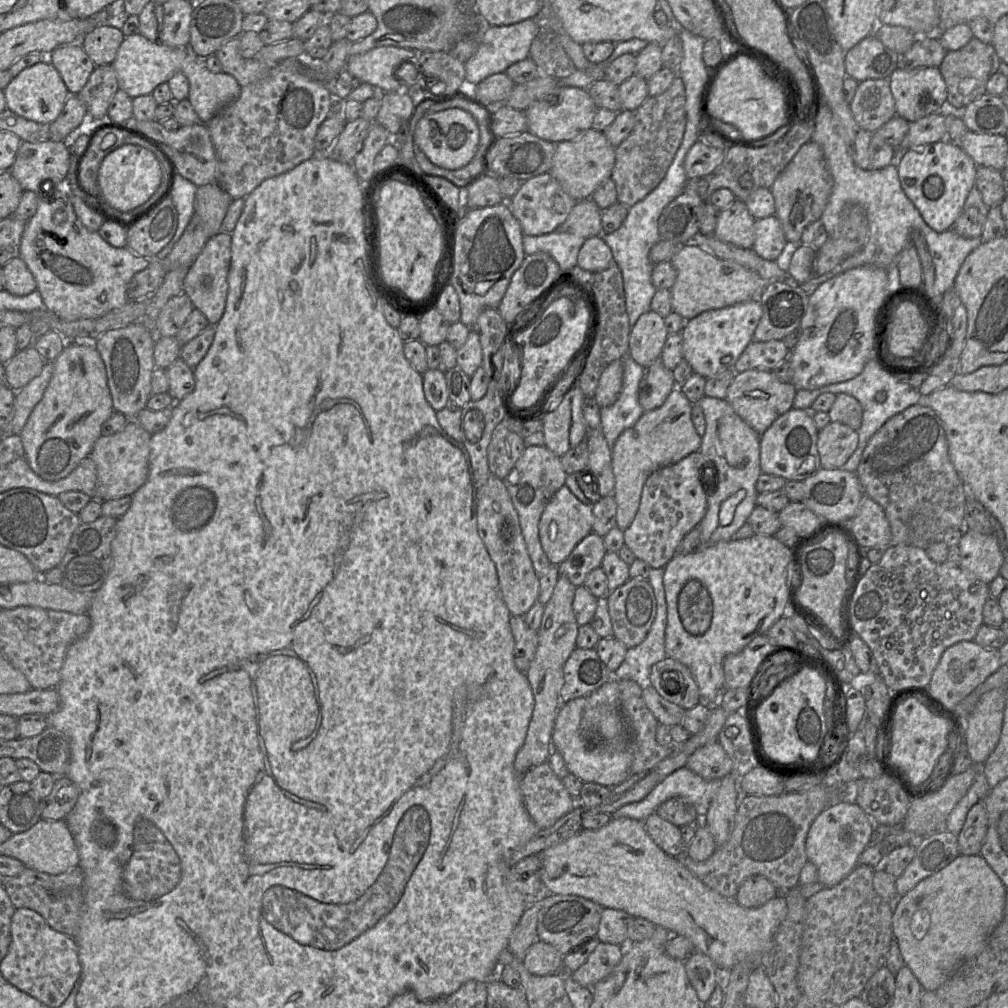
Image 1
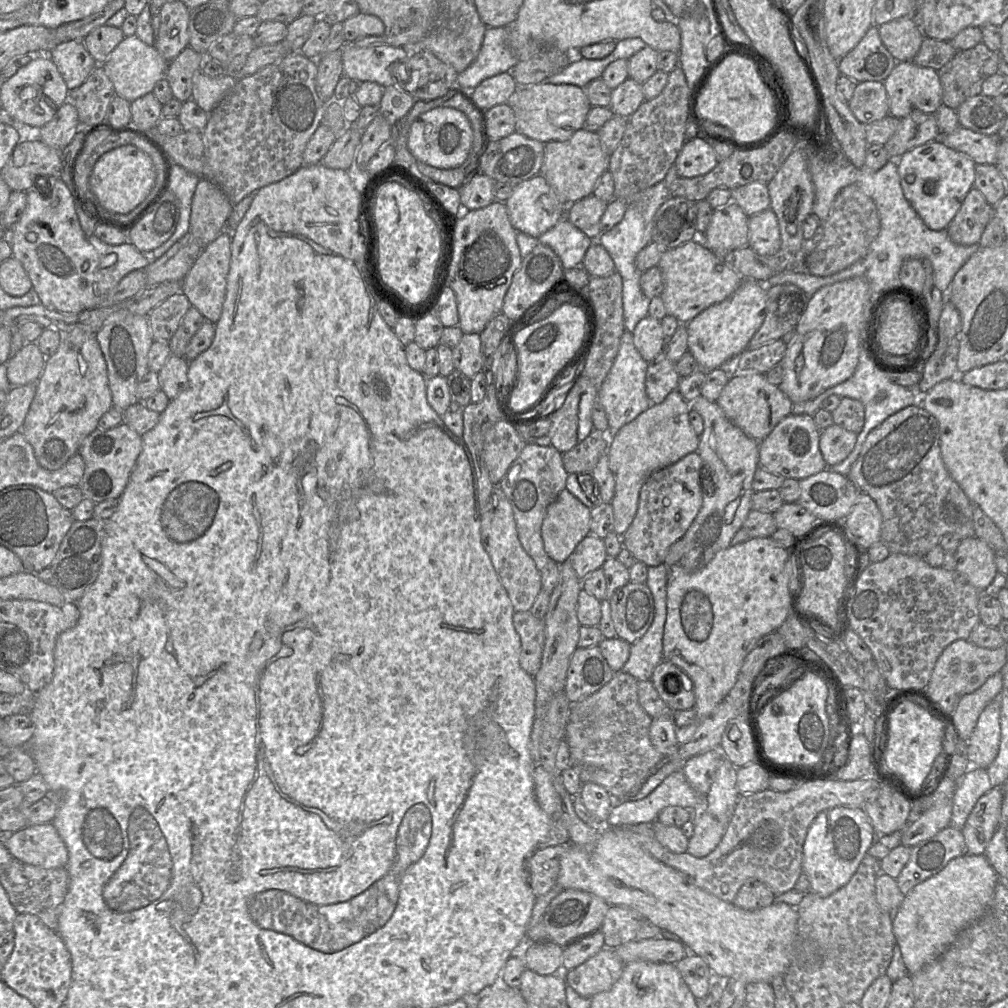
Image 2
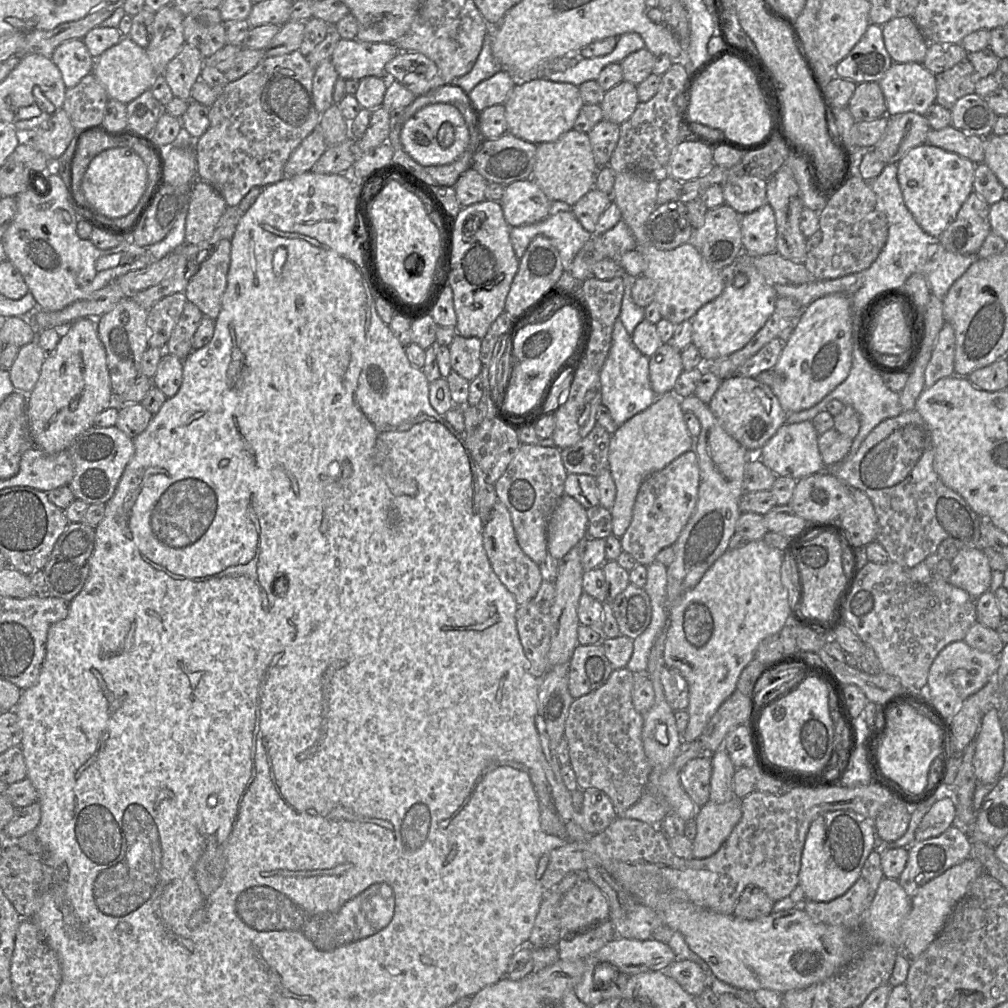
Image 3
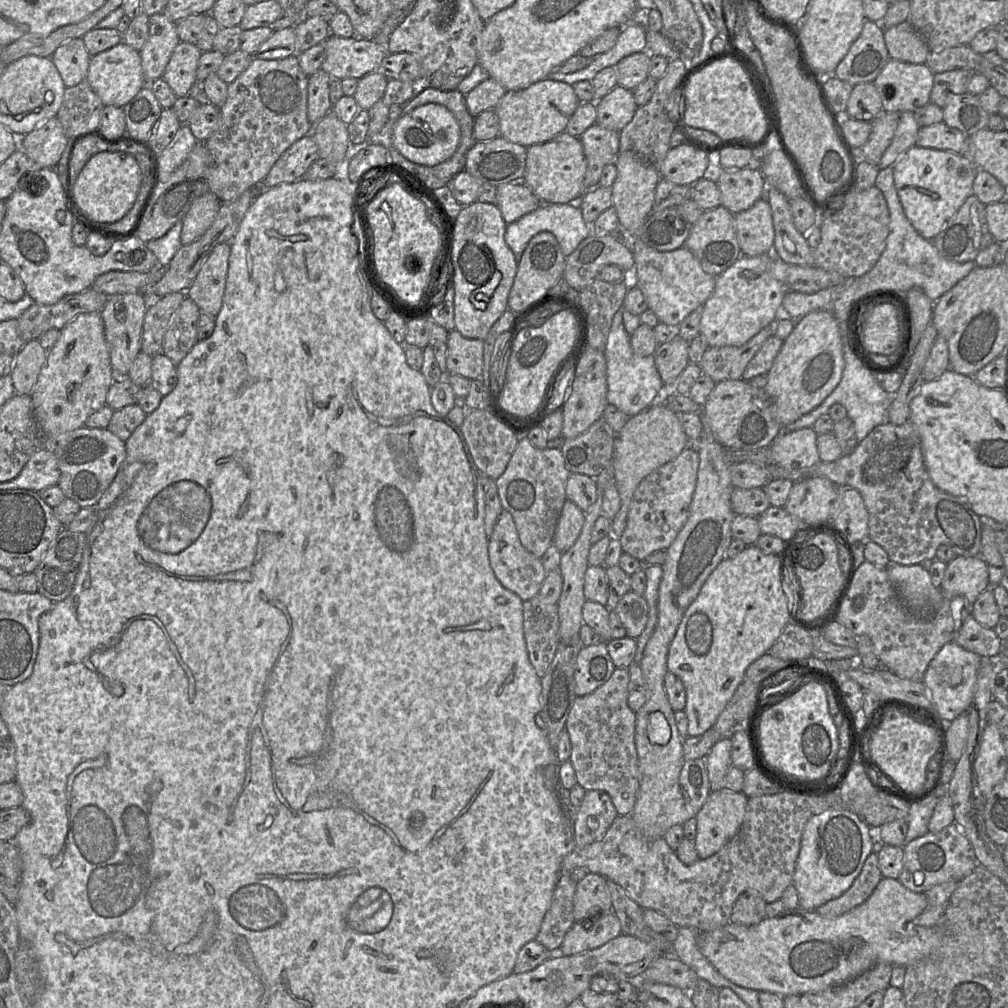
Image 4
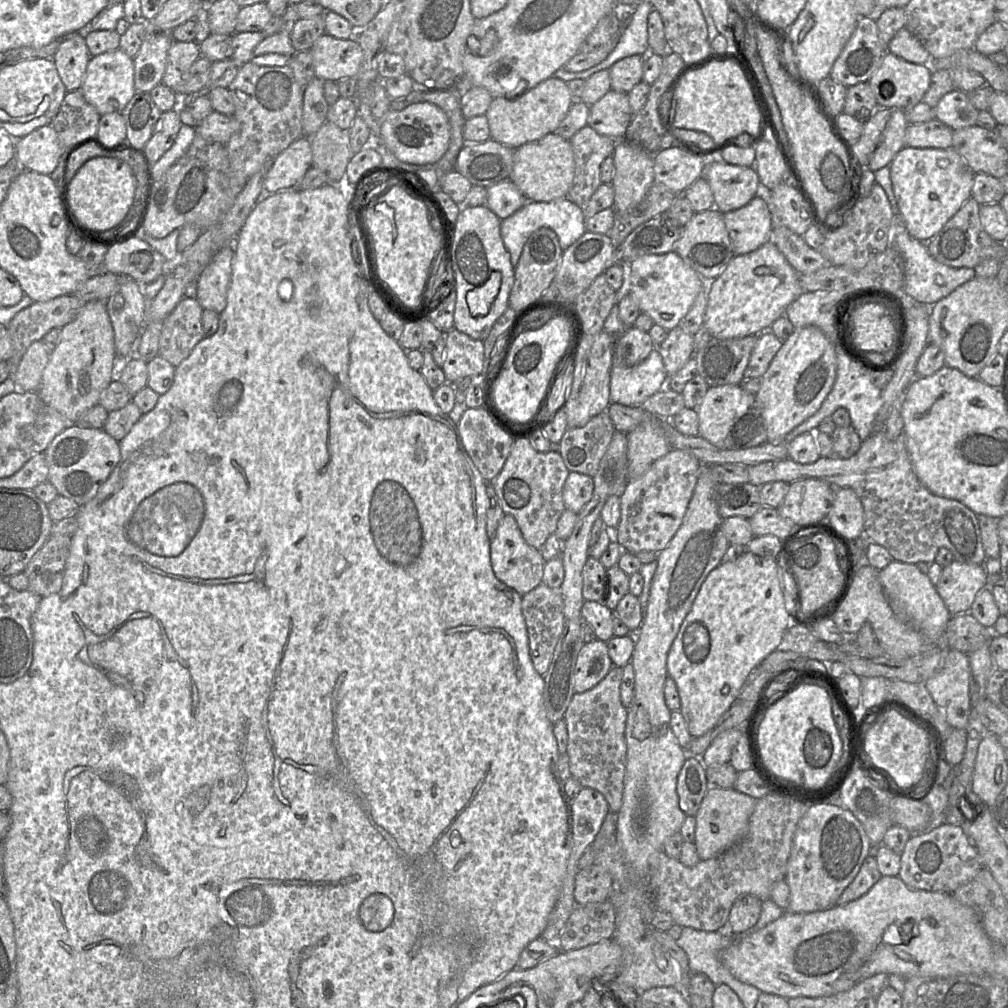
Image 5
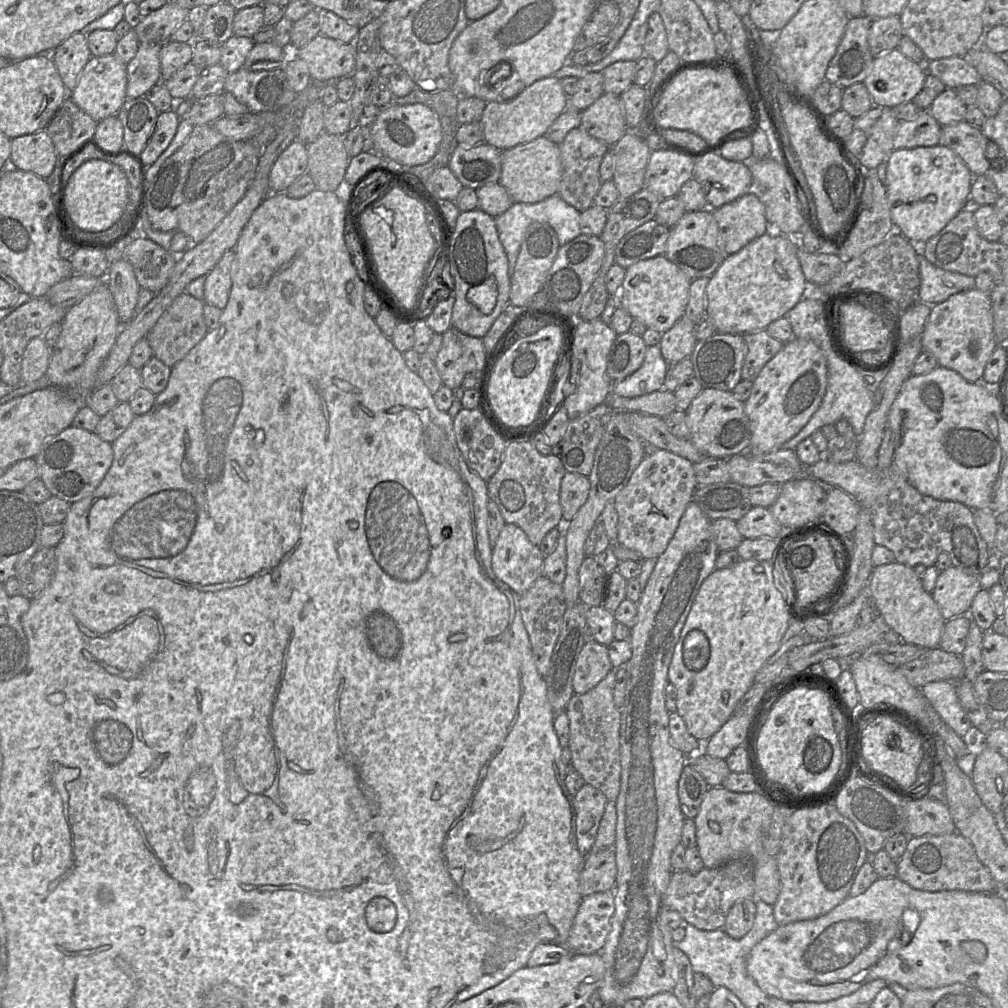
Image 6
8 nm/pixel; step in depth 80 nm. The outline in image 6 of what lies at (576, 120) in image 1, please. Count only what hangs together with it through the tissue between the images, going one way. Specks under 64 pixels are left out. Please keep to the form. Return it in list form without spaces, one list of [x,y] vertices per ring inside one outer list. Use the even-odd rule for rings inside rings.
[[[553,75],[537,80],[511,99],[486,103],[479,120],[483,129],[483,142],[500,151],[531,142],[544,136],[566,108],[568,108],[568,96],[562,88],[560,79]]]

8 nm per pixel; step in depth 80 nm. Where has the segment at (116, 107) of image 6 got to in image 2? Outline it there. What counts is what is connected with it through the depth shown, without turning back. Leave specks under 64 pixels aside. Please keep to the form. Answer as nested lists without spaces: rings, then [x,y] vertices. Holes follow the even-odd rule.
[[[134,34],[125,36],[100,65],[113,84],[115,95],[132,102],[152,92],[155,84],[166,78],[168,63],[153,45],[144,43]]]

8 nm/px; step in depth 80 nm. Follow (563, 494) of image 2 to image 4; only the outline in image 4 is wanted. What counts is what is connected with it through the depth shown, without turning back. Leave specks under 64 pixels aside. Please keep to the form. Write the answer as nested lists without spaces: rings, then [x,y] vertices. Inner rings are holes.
[[[566,499],[554,533],[553,544],[560,552],[570,549],[578,539],[584,524],[584,511]]]

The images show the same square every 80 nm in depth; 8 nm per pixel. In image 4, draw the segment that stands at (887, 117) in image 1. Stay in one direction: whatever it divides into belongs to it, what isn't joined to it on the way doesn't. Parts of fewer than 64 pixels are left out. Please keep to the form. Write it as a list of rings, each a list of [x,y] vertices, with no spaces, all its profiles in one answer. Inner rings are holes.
[[[872,82],[860,83],[853,87],[846,107],[850,118],[872,122],[882,112],[881,98]]]

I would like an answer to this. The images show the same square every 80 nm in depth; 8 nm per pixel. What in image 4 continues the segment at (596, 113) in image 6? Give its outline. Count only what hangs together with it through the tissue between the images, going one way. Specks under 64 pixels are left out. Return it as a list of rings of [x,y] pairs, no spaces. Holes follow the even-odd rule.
[[[617,85],[596,102],[596,123],[620,132],[632,120],[637,108],[633,90]]]

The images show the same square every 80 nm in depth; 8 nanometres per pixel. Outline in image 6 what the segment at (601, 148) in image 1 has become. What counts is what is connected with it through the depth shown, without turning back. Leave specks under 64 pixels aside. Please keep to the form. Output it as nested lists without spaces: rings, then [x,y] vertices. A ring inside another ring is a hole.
[[[545,135],[531,142],[502,151],[502,170],[499,183],[506,189],[513,202],[537,203],[558,194],[562,177],[559,144]]]

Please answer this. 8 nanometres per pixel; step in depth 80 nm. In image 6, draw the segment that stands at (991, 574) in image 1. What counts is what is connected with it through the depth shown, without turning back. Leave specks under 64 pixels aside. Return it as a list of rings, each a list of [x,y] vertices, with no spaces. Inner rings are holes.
[[[951,566],[939,572],[931,595],[945,620],[964,614],[981,590],[980,575],[973,575]]]

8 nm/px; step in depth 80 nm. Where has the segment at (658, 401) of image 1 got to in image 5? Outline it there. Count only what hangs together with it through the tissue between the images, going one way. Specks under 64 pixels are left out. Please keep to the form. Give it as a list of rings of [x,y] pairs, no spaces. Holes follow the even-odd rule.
[[[676,326],[668,331],[667,338],[657,349],[662,357],[667,376],[671,377],[694,356],[693,336]]]

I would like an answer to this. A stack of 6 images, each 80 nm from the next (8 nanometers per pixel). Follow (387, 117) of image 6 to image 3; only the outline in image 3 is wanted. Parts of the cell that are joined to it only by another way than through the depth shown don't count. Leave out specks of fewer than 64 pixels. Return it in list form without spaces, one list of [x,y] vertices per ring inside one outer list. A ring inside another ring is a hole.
[[[434,103],[418,110],[400,133],[404,150],[420,165],[445,165],[455,161],[467,148],[470,133],[460,111],[451,104]]]

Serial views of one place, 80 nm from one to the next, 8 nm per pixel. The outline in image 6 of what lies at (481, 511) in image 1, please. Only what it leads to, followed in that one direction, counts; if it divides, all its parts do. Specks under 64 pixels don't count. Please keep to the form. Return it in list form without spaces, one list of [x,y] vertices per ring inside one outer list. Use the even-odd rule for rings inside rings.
[[[506,523],[492,547],[492,570],[516,594],[523,594],[542,575],[544,555],[517,525]]]

